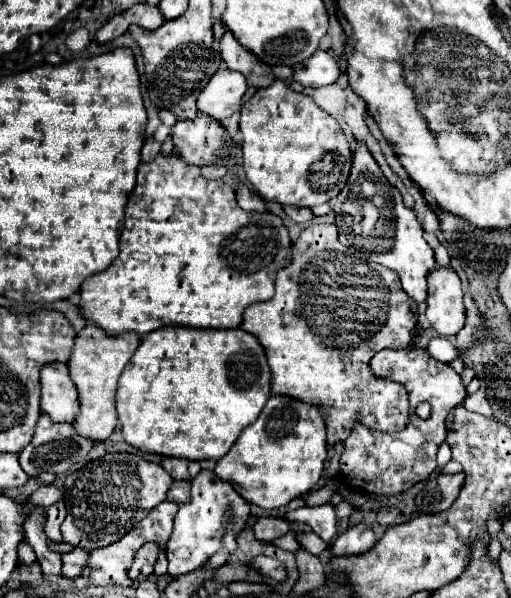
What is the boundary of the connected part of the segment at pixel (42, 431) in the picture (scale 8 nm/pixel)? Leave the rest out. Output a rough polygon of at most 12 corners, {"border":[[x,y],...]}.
{"border":[[39,417],[19,453],[29,477],[65,473],[83,461],[91,441],[71,423]]}

